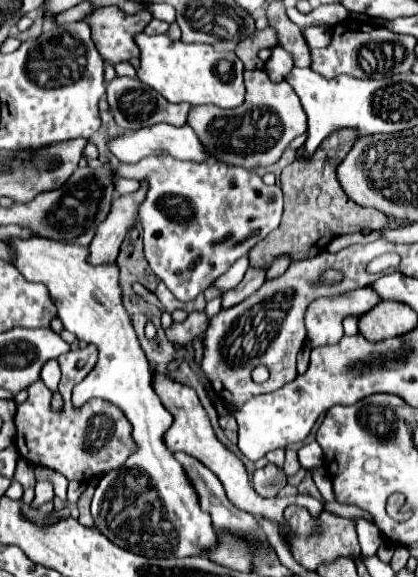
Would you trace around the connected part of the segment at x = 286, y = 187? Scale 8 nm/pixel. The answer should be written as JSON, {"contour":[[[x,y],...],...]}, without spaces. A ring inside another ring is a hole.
{"contour":[[[344,128],[344,132],[332,132],[320,148],[308,156],[308,160],[298,158],[290,166],[284,168],[280,182],[282,182],[282,192],[284,192],[284,214],[280,226],[270,232],[264,240],[260,240],[252,250],[250,250],[250,264],[252,266],[270,266],[272,260],[278,254],[290,254],[292,260],[302,260],[316,256],[326,248],[330,238],[336,238],[340,234],[350,234],[350,232],[360,232],[362,228],[388,228],[390,226],[390,216],[386,216],[380,210],[364,208],[356,204],[354,200],[348,198],[348,194],[342,190],[336,168],[340,160],[352,150],[352,144],[362,134],[356,132],[354,128]]]}

